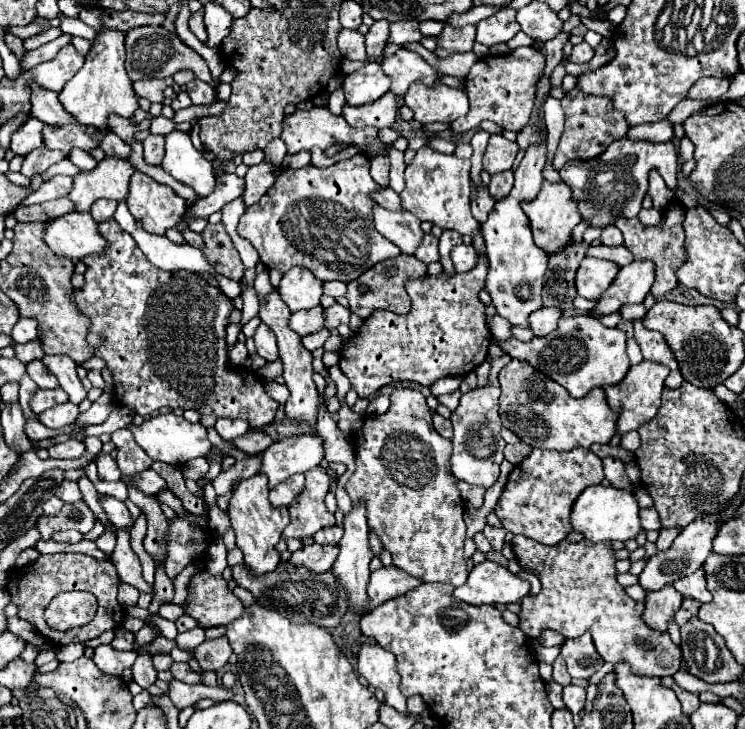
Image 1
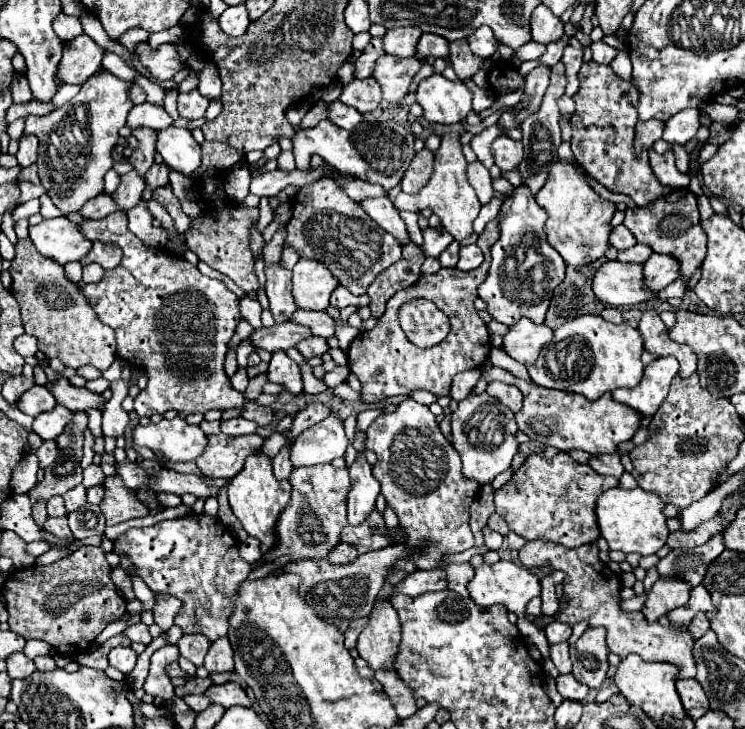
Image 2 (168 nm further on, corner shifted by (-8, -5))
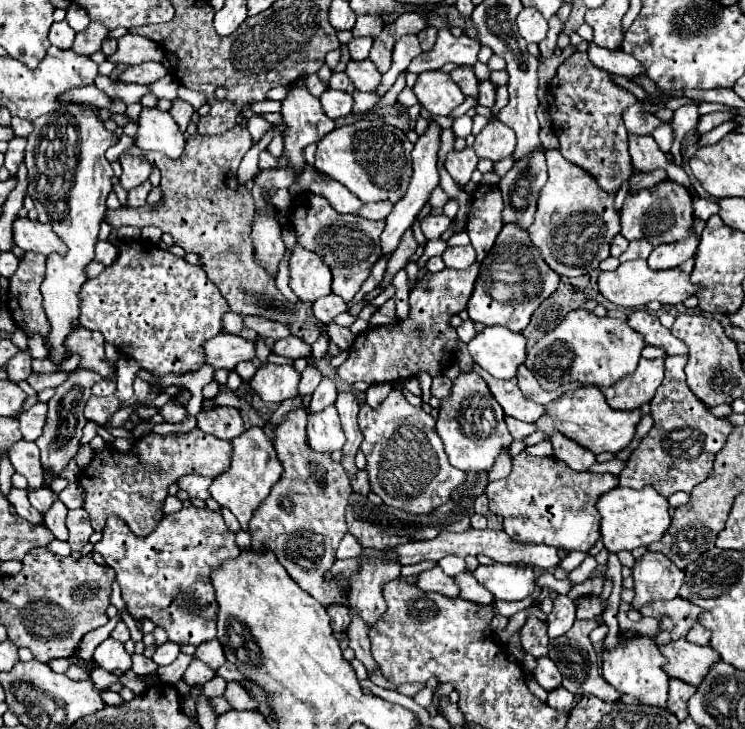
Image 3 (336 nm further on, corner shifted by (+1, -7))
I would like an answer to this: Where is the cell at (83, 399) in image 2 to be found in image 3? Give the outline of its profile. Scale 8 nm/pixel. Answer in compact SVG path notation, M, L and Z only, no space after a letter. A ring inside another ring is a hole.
M109 395L109 397L91 397L87 407L85 407L85 417L89 421L95 421L99 425L105 425L115 411L119 411L123 407L123 401L117 399L117 395Z

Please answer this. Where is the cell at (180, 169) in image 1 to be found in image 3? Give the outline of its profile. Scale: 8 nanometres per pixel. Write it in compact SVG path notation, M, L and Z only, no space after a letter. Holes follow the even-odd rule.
M143 107L139 113L137 127L139 129L135 135L135 145L139 149L147 149L147 151L155 149L171 159L181 157L185 149L185 139L169 113L159 111L157 107L153 109Z

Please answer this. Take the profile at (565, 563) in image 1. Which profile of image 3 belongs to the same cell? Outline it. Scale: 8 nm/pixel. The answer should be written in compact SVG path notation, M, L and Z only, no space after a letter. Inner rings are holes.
M683 637L659 647L659 651L667 659L667 675L681 679L693 687L699 687L711 667L721 659L721 655L713 647L695 645Z

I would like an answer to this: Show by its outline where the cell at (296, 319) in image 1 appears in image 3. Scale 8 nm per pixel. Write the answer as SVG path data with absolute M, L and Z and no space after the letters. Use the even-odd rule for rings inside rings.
M221 333L215 335L213 339L207 339L203 343L203 351L205 363L211 365L215 371L217 369L231 371L235 369L237 363L255 359L255 343L231 333Z

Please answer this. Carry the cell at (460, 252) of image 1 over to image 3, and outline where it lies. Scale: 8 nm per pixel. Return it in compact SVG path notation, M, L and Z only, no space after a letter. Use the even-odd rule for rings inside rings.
M471 245L465 247L447 247L441 255L443 263L451 269L467 269L475 261L475 251Z

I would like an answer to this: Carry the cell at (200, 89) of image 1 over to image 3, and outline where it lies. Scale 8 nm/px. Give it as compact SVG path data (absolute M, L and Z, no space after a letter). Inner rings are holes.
M175 99L173 101L173 107L169 109L169 113L171 113L171 117L175 119L175 123L179 125L179 129L185 133L185 129L187 129L187 125L189 125L189 121L191 121L191 115L193 115L193 107L187 103L187 101L183 101L183 99Z

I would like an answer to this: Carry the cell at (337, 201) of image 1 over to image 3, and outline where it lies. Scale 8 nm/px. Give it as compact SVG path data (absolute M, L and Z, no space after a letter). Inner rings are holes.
M303 195L301 201L307 205L307 211L293 211L291 217L297 241L303 247L317 251L317 255L325 259L333 273L333 293L349 303L369 277L371 267L381 257L379 235L385 227L385 221L367 221L357 219L357 215L341 215L329 205L327 199L317 195Z

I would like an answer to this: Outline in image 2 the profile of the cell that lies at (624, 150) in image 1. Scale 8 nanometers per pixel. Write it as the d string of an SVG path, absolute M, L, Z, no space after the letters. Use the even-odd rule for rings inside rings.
M638 121L636 123L636 141L634 151L636 155L652 149L652 145L662 137L662 121Z

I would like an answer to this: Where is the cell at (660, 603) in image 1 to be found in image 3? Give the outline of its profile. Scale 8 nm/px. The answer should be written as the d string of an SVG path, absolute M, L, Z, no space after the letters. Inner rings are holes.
M647 551L635 561L631 571L635 581L635 609L641 609L641 605L651 601L675 599L683 583L683 571L659 551Z

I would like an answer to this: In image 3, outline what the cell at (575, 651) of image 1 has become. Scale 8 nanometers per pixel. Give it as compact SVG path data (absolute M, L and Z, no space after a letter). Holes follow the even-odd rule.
M575 619L575 625L561 635L559 639L549 639L549 657L555 661L559 673L563 675L563 687L575 695L593 693L599 699L605 699L607 703L615 703L621 699L621 693L615 691L599 673L597 665L597 653L589 641L589 633L597 627L597 621L591 619Z

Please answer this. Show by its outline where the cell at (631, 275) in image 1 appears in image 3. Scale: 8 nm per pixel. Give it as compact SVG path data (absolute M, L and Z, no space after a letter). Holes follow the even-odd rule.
M693 225L689 229L687 239L675 241L675 243L665 243L665 245L657 245L653 249L653 253L649 255L649 265L653 269L669 269L669 267L679 267L683 261L687 261L689 257L695 255L699 245L699 239L693 233Z

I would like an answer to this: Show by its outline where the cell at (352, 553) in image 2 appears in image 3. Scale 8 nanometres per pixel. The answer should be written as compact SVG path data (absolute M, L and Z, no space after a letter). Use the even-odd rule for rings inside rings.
M347 533L343 539L341 539L341 543L339 543L339 549L337 549L337 559L353 559L353 557L357 557L359 553L361 553L361 545L359 545L359 541L351 535L351 533Z

